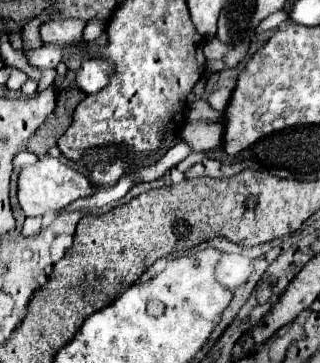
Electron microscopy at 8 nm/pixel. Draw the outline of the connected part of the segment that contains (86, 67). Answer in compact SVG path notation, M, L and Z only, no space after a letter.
M88 58L84 60L82 68L76 72L76 86L86 90L88 94L96 94L110 82L112 74L114 66L108 60Z

